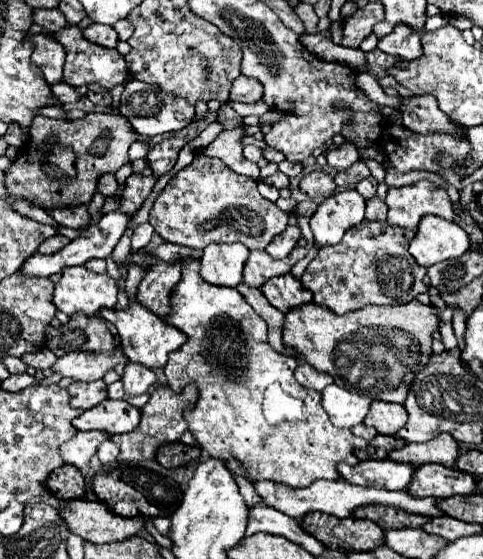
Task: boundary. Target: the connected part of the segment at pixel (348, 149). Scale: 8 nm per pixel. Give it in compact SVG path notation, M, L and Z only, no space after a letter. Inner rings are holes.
M346 142L342 146L336 146L328 154L328 166L336 168L338 172L350 168L354 162L358 162L358 148L352 142Z

